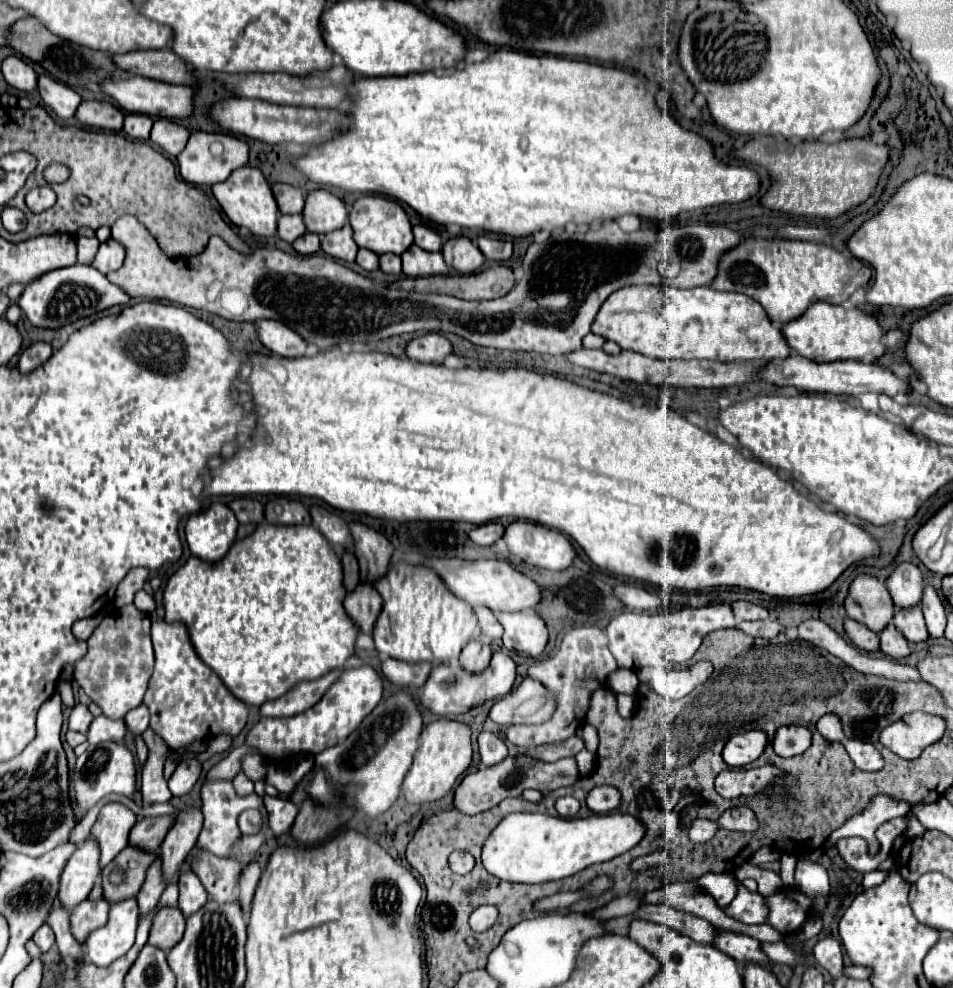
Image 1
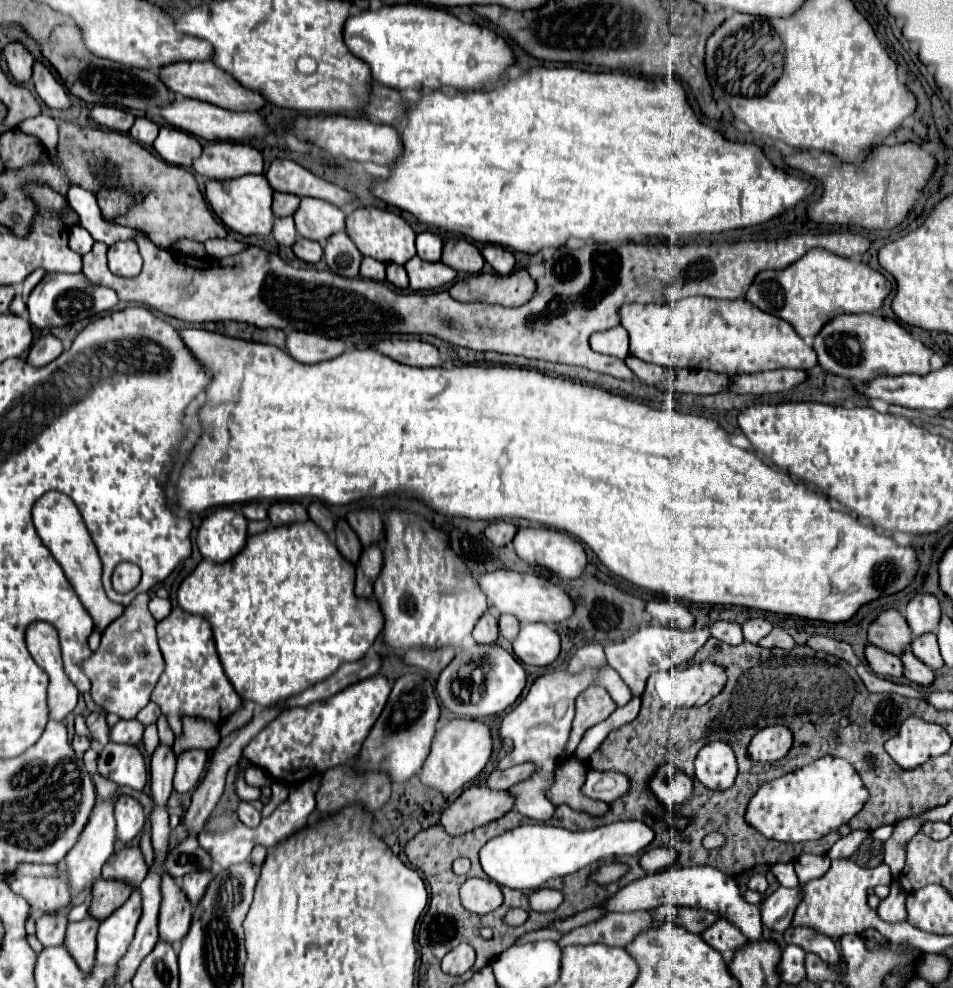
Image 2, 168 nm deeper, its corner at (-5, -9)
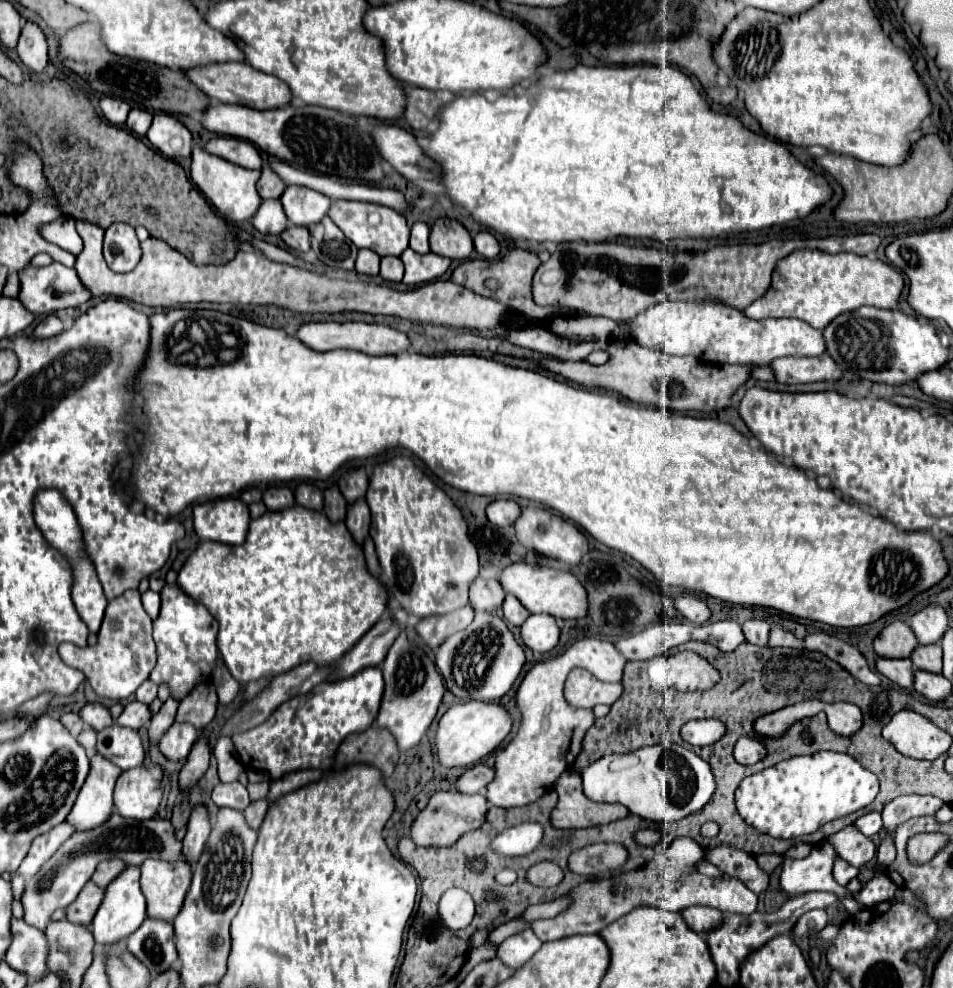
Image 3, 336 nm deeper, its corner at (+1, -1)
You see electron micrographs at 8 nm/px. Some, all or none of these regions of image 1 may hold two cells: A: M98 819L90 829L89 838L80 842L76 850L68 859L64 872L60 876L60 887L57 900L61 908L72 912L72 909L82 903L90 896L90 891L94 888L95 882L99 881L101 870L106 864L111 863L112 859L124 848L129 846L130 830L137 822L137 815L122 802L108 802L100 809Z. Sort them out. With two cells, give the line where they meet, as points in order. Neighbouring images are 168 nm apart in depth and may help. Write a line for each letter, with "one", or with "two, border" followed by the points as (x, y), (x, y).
A: two, border (89, 838), (96, 843), (96, 848), (99, 851), (97, 861), (101, 869)

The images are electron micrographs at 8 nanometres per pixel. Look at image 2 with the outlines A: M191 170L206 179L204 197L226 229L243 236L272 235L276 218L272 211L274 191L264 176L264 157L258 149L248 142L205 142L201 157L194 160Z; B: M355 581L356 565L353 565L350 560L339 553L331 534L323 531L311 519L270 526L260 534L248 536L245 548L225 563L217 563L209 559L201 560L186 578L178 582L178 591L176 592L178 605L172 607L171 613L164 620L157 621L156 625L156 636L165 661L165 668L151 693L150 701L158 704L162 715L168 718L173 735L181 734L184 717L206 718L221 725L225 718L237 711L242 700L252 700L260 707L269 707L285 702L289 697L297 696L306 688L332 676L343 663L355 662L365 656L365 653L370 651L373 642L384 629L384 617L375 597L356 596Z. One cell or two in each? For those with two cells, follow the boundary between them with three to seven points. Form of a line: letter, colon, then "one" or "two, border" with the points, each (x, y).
A: two, border (263, 174), (249, 173), (228, 179), (206, 179)
B: two, border (178, 605), (191, 613), (203, 616), (210, 624), (221, 667), (234, 691), (242, 699)

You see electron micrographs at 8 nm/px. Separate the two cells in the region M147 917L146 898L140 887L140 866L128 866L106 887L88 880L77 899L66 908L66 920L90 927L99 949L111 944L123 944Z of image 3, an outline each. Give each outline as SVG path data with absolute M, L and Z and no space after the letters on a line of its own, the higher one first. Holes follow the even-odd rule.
M128 866L112 884L106 886L105 896L91 921L90 930L97 948L116 943L123 944L147 917L146 898L140 887L140 866Z
M88 880L77 899L66 908L66 920L90 927L105 896L105 889L106 887L95 884L95 881Z

